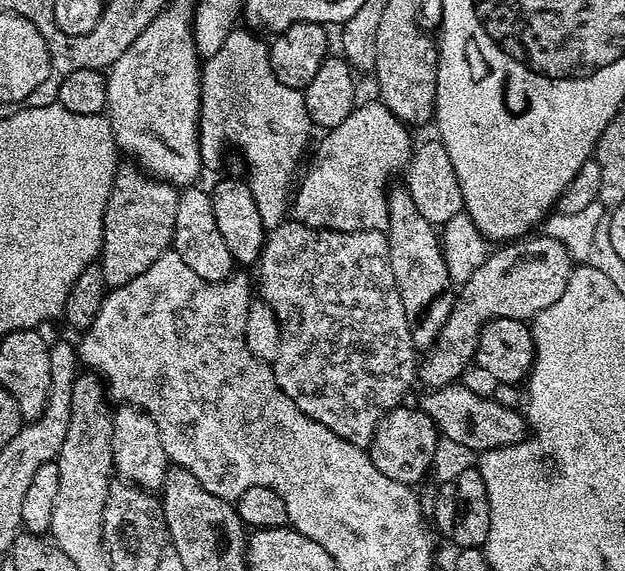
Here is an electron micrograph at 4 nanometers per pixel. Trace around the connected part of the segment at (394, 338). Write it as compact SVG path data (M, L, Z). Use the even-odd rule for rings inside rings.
M284 219L276 229L266 234L263 250L257 262L259 269L258 296L271 308L277 317L281 343L277 347L277 355L273 362L275 382L297 403L297 407L309 419L321 423L333 431L341 439L360 447L367 447L375 434L379 421L390 409L400 408L403 396L417 381L417 350L411 342L411 328L405 315L405 307L401 307L401 295L397 291L397 283L393 279L393 267L389 259L389 243L386 232L377 229L358 229L357 231L337 231L336 229L314 229L294 219Z

